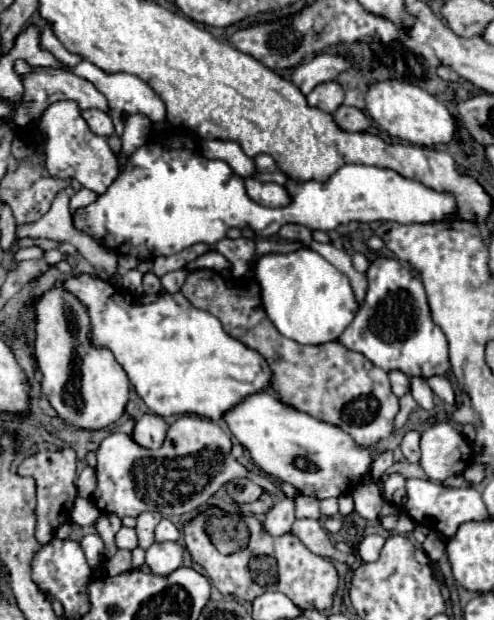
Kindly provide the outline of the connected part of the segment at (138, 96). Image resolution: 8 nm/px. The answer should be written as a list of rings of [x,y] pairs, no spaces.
[[[82,61],[78,63],[74,69],[70,69],[72,73],[88,79],[90,83],[94,83],[94,87],[108,99],[108,107],[110,107],[110,115],[114,119],[114,127],[116,127],[116,133],[122,135],[124,133],[124,123],[128,117],[132,115],[144,115],[152,125],[156,123],[162,123],[166,121],[166,105],[164,101],[156,95],[156,91],[146,85],[142,79],[134,77],[134,75],[128,75],[128,73],[106,73],[102,69],[98,69],[94,63],[90,61]]]

